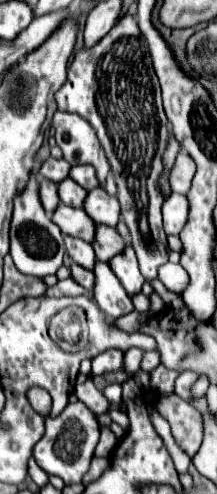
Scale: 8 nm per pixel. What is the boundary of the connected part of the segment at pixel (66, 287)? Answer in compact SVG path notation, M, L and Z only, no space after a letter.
M72 279L58 281L58 285L50 287L50 289L46 291L46 295L50 295L50 297L64 297L64 295L68 295L68 297L80 297L80 295L84 295L84 297L92 299L92 291L76 285L76 281L72 281Z

